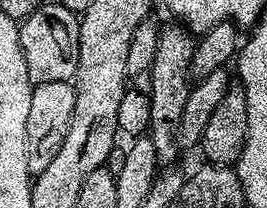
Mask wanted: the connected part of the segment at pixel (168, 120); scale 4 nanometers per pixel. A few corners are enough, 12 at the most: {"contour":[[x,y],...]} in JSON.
{"contour":[[164,24],[148,72],[150,126],[159,163],[182,152],[193,33]]}

